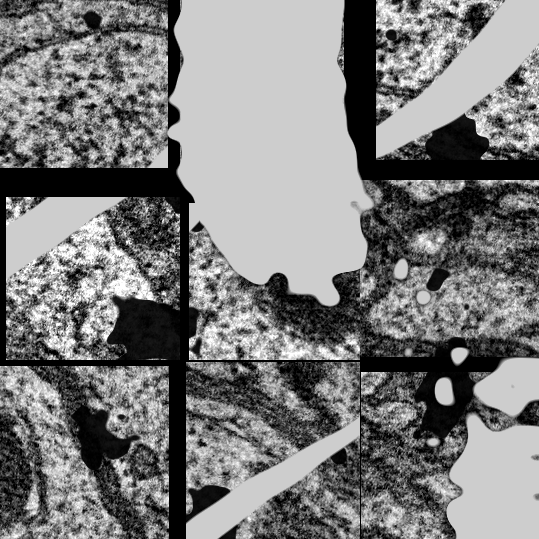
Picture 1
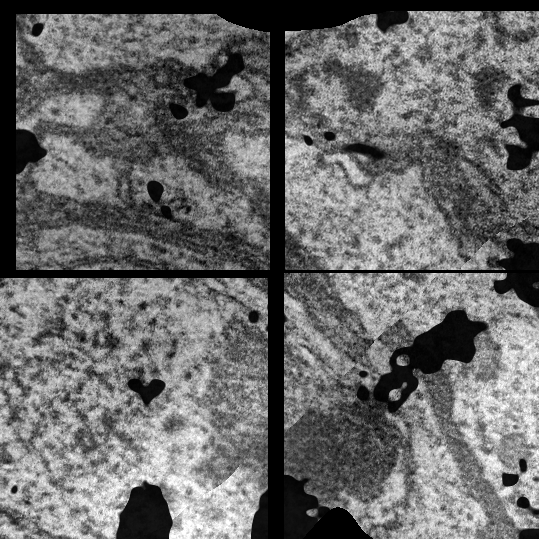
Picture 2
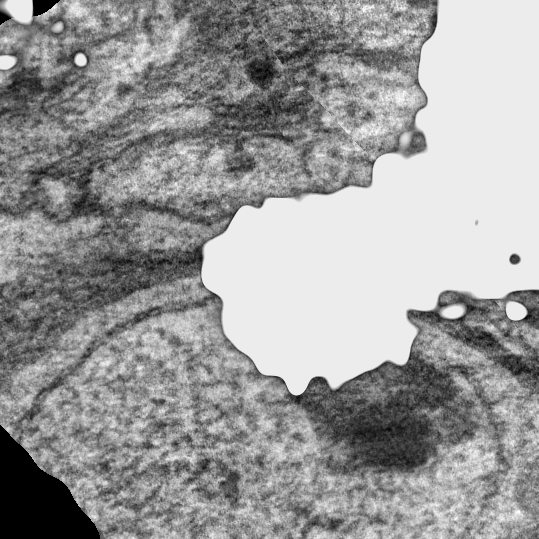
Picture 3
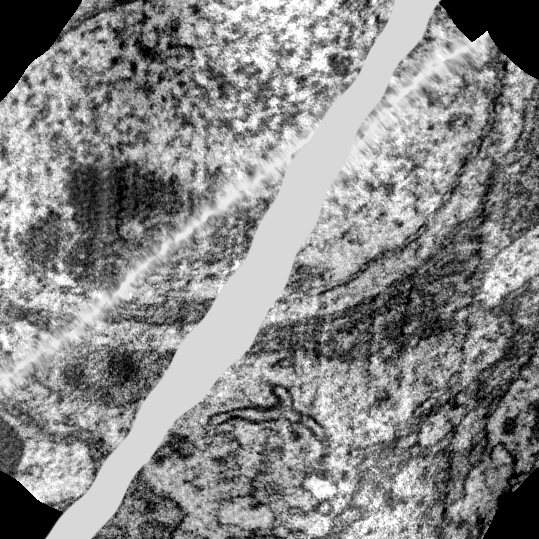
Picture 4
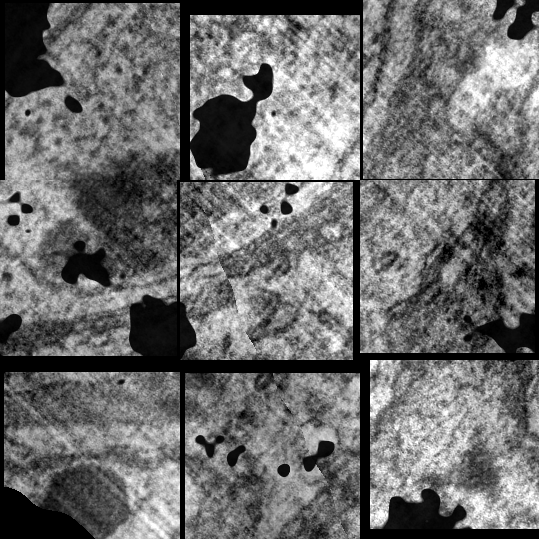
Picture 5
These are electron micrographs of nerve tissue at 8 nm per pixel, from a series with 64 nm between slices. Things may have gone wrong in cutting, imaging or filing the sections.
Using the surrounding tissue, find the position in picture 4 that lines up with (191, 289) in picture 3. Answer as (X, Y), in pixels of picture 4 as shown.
(383, 272)

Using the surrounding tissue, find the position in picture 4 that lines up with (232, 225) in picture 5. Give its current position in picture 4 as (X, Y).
(216, 275)

